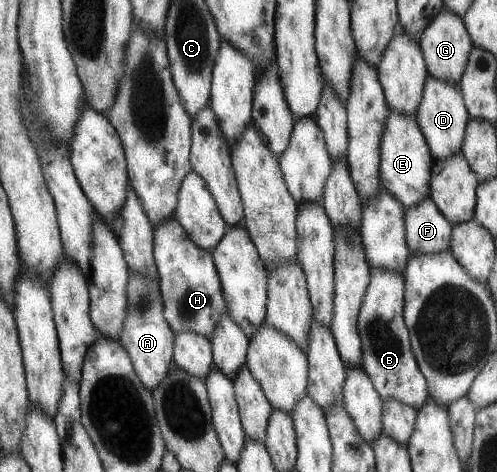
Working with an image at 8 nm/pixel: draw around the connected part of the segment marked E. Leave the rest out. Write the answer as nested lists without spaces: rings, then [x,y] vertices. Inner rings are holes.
[[[389,110],[378,146],[378,181],[380,188],[386,190],[404,208],[408,208],[428,197],[433,157],[429,152],[421,129],[414,115]]]

